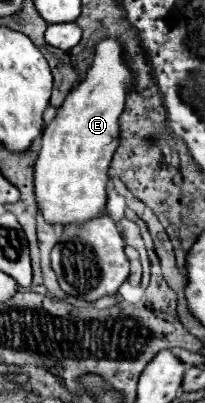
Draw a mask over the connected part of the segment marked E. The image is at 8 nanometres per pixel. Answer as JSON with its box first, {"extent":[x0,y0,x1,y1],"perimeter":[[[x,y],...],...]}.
{"extent":[34,38,132,224],"perimeter":[[[106,38],[96,46],[96,58],[88,70],[88,76],[84,76],[84,80],[66,96],[54,120],[46,124],[42,134],[42,148],[34,164],[34,194],[38,210],[48,224],[84,224],[92,218],[98,218],[106,210],[108,168],[118,146],[118,116],[124,108],[128,84],[132,86],[132,74],[122,62],[122,48],[114,38]]]}

